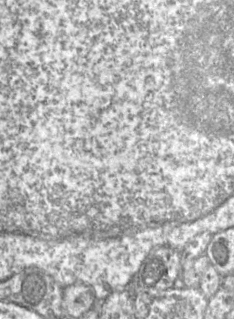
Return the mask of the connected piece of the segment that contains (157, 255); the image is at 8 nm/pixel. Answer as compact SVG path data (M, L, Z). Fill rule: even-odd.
M169 246L155 248L136 273L139 292L157 297L172 287L185 287L181 283L181 252Z

